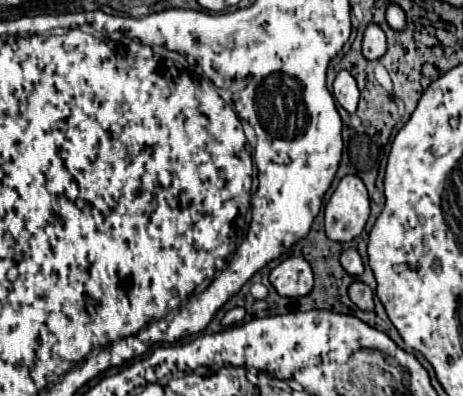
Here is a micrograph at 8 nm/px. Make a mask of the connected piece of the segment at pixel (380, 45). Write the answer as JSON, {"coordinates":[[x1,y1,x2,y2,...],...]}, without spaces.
{"coordinates":[[370,23,364,31,362,39,362,53,366,59,378,59,386,53,386,35,380,29,380,25]]}

